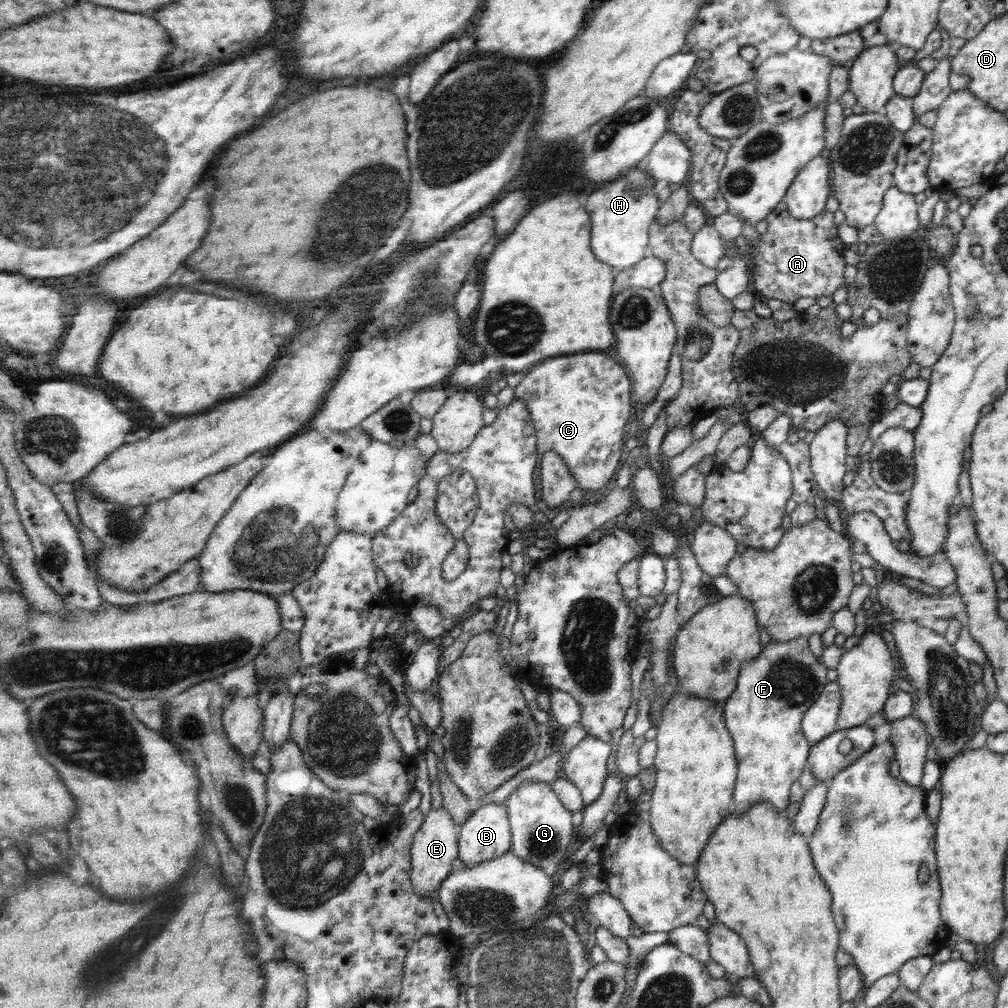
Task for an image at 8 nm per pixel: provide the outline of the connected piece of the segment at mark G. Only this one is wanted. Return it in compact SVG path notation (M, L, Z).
M524 780L510 796L507 806L514 836L514 846L510 852L550 871L571 856L578 841L578 832L574 831L574 811L562 802L551 784Z

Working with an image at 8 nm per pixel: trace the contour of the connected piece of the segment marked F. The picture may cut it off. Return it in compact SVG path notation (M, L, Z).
M795 639L790 643L776 643L772 640L763 648L760 657L743 664L737 691L728 696L723 705L726 728L730 733L734 732L734 749L740 768L734 790L736 811L744 812L758 802L770 802L778 811L785 812L790 804L790 786L804 772L811 752L812 745L804 736L801 720L822 693L823 687L829 683L827 670L827 666L811 653L806 639Z

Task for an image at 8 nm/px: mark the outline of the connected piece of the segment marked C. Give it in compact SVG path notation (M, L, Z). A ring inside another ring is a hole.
M576 354L576 356L566 356L566 358L556 358L556 360L548 360L546 364L538 364L517 386L517 398L526 400L530 407L531 413L534 414L534 424L538 427L539 449L542 456L552 450L560 453L568 462L572 474L576 476L578 484L588 495L598 494L600 490L604 490L612 478L618 472L618 466L622 462L624 456L624 446L630 446L626 438L626 426L632 418L632 382L630 376L626 374L626 370L616 362L614 358L606 354ZM590 366L596 372L596 378L592 378L590 384ZM604 446L612 446L612 453L603 461L594 461L588 457L592 448L604 448Z

